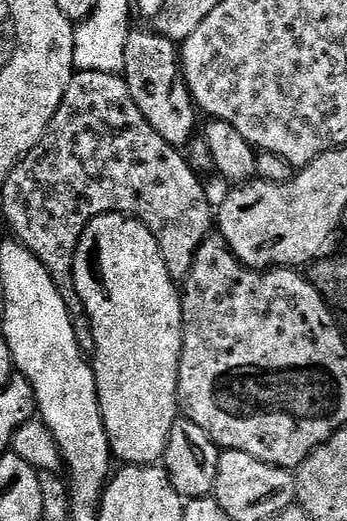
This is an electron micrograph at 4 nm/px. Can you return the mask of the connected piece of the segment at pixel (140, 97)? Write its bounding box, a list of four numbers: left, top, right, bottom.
[122,29,198,148]

